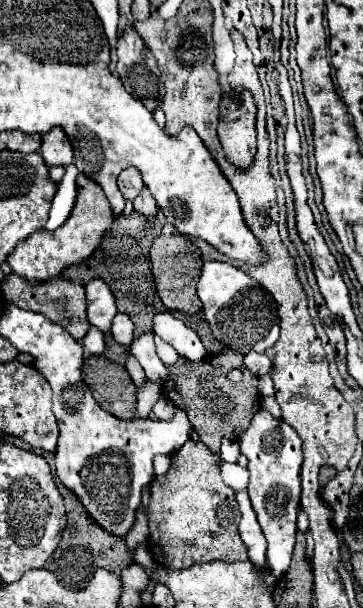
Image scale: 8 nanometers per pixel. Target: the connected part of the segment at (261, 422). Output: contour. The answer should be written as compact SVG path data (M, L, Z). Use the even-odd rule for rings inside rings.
M260 409L252 418L248 430L240 436L242 454L250 460L250 484L248 494L258 516L258 524L268 542L268 564L276 578L282 578L290 566L294 536L296 536L296 518L300 508L300 466L302 466L302 440L290 424L270 416Z

